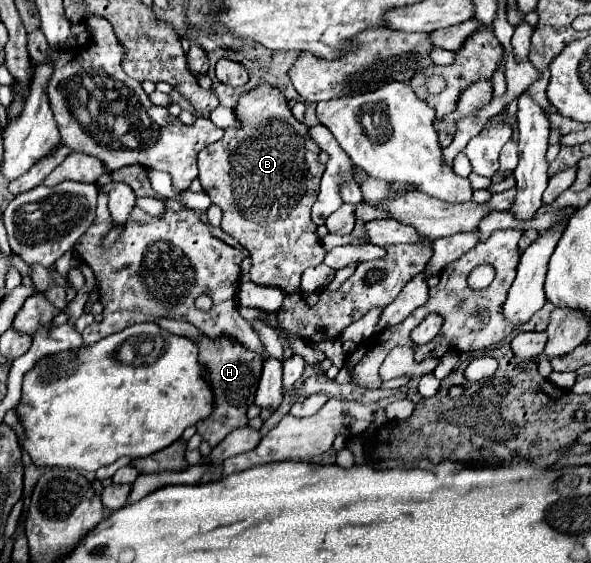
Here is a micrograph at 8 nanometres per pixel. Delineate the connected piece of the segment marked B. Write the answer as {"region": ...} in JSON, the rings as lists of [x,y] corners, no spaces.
{"region":[[[259,85],[251,93],[245,93],[237,103],[235,113],[243,127],[225,129],[221,141],[211,143],[199,153],[199,181],[211,201],[223,209],[221,229],[249,251],[253,261],[249,271],[251,281],[279,287],[285,295],[293,295],[299,291],[303,271],[319,265],[327,253],[317,237],[317,225],[311,221],[311,207],[319,195],[319,179],[325,171],[325,165],[319,163],[321,151],[307,139],[307,127],[293,117],[285,97],[275,87]]]}

